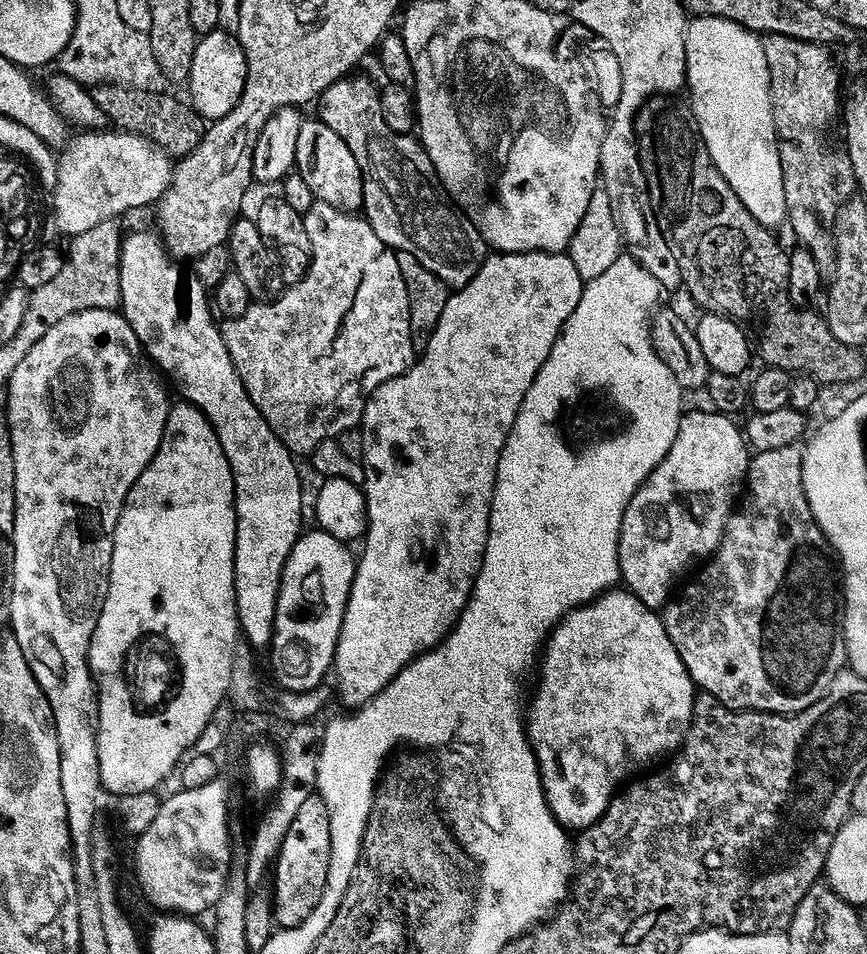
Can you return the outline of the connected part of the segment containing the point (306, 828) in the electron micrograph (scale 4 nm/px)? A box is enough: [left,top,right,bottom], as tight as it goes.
[272,794,330,928]

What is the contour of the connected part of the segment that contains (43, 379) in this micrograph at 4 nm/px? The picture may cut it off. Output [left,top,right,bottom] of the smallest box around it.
[6,308,170,844]

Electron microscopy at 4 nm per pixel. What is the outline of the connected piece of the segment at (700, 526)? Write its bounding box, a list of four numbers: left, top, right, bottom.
[616,410,750,610]

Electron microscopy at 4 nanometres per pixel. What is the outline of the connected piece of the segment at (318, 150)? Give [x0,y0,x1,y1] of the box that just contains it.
[295,118,364,211]

